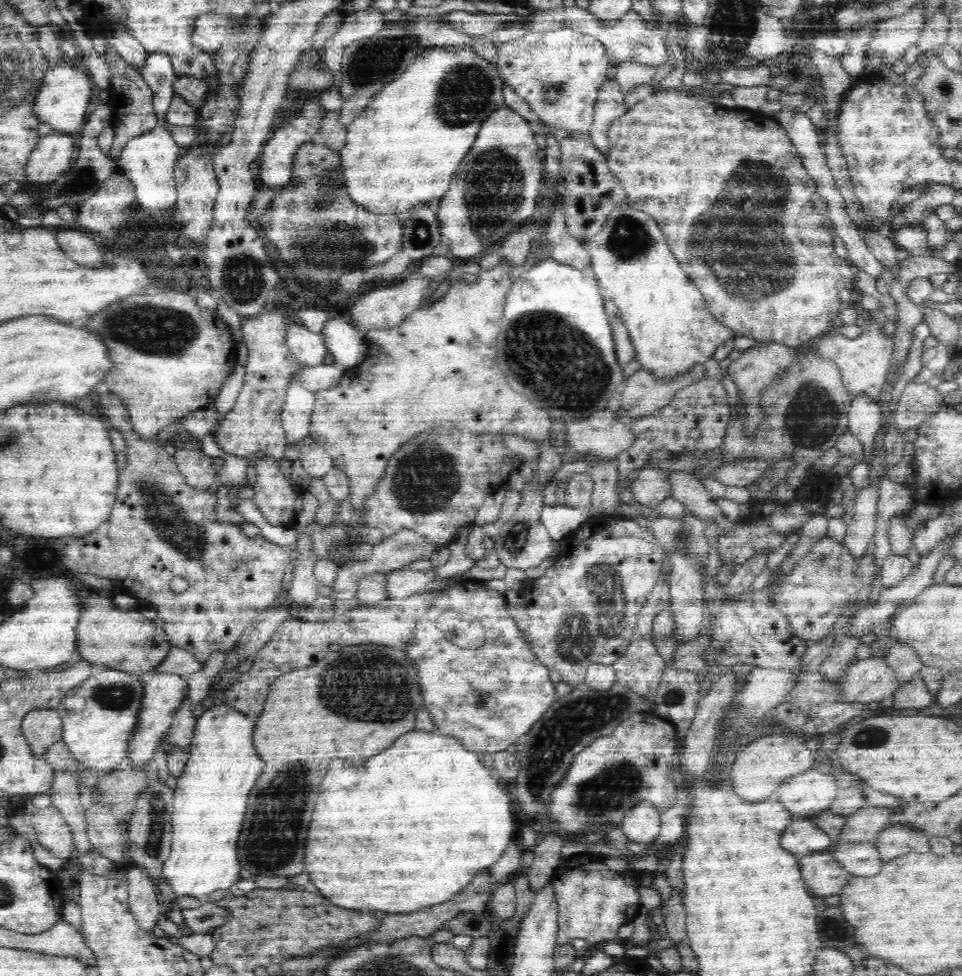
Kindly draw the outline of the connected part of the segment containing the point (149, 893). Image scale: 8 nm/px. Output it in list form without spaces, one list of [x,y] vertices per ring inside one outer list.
[[[133,866],[125,875],[128,881],[128,905],[141,929],[152,932],[164,909],[160,906],[155,879],[141,866]]]

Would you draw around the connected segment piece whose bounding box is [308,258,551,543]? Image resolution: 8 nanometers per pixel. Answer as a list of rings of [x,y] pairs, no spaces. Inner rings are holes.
[[[504,259],[494,268],[480,271],[469,281],[456,280],[447,293],[434,303],[426,302],[407,316],[396,328],[369,330],[366,337],[369,353],[357,366],[344,371],[342,380],[332,388],[315,393],[309,438],[333,458],[334,465],[344,467],[348,475],[348,501],[360,513],[361,528],[349,530],[350,542],[369,542],[370,527],[364,523],[361,506],[384,476],[388,459],[412,436],[428,428],[466,428],[472,432],[504,432],[522,435],[528,440],[548,441],[551,426],[545,411],[534,406],[525,396],[516,394],[496,360],[496,336],[502,322],[504,300],[512,288],[516,272],[512,261]]]

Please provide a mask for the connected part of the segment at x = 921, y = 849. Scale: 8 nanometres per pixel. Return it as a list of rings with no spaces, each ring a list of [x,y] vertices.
[[[890,824],[873,841],[886,862],[908,853],[930,853],[929,836],[912,825]]]

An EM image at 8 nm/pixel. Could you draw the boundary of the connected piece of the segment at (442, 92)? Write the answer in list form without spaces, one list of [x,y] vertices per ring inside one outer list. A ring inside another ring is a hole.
[[[428,48],[346,126],[346,144],[338,152],[346,192],[368,212],[392,215],[409,212],[432,198],[441,198],[449,190],[462,159],[470,152],[481,124],[492,112],[505,107],[503,90],[497,66],[474,53],[472,48],[460,51]]]

